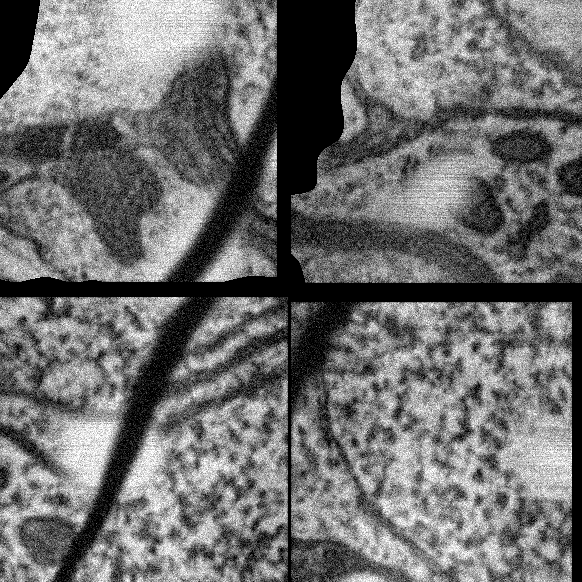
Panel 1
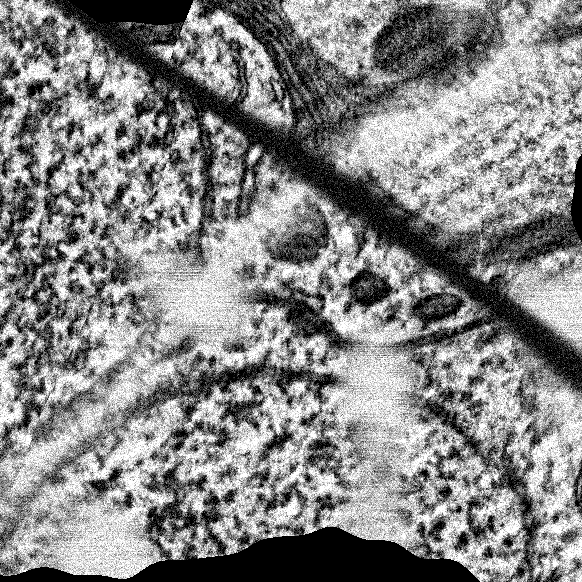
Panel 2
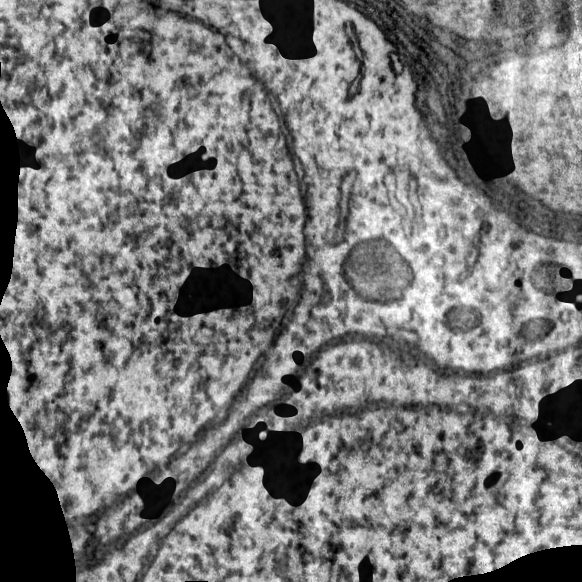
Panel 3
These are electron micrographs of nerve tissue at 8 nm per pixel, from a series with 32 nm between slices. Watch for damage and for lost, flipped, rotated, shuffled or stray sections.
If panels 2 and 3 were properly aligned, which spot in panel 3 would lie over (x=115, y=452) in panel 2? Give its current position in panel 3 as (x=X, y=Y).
(x=234, y=498)

